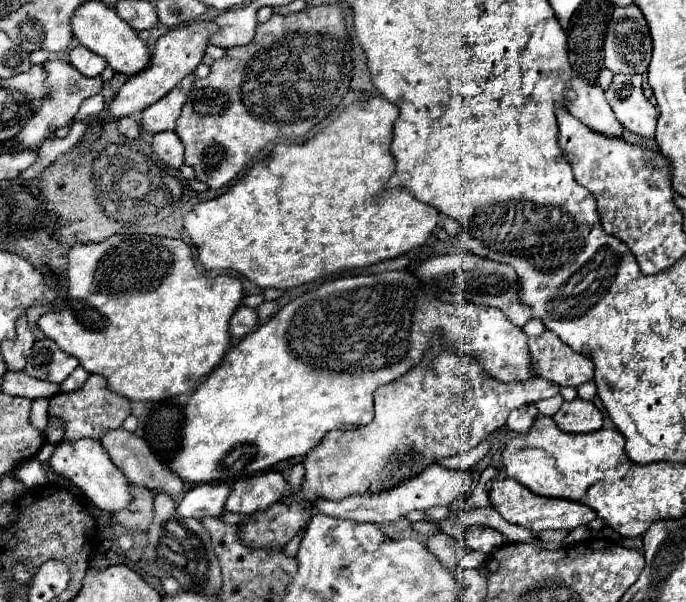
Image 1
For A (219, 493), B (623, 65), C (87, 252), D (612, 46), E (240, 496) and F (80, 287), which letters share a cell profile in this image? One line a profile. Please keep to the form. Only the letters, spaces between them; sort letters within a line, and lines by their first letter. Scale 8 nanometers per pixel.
A
B D
C F
E

